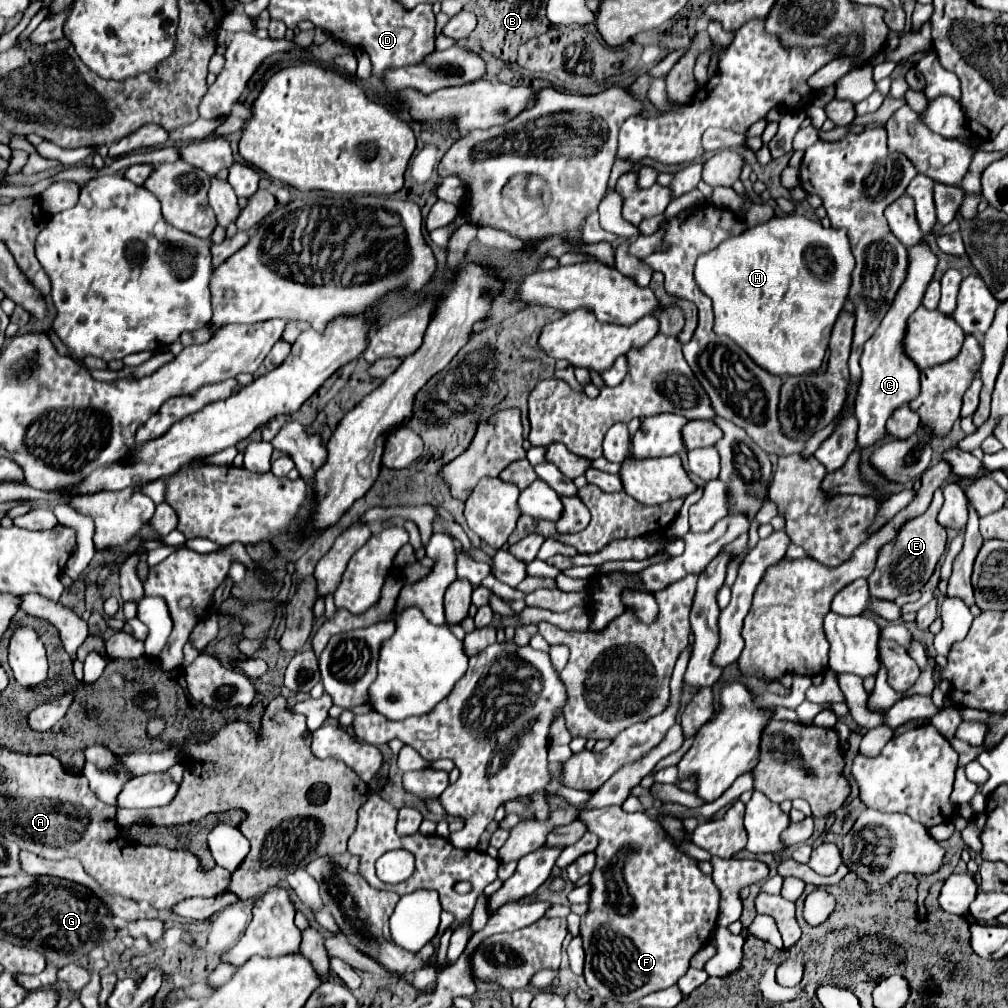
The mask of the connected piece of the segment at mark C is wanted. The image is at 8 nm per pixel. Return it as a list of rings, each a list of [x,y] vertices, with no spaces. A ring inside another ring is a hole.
[[[922,239],[918,245],[908,249],[908,277],[904,279],[900,291],[896,293],[896,299],[892,301],[892,307],[888,309],[884,321],[874,331],[874,335],[864,345],[864,353],[860,357],[862,367],[862,383],[856,397],[856,419],[860,421],[858,429],[858,445],[866,447],[876,443],[886,435],[886,419],[892,415],[894,409],[898,409],[904,403],[910,403],[920,393],[920,369],[908,355],[904,355],[904,331],[908,317],[920,307],[924,291],[928,283],[934,277],[938,265],[936,253],[928,247],[928,243]]]

